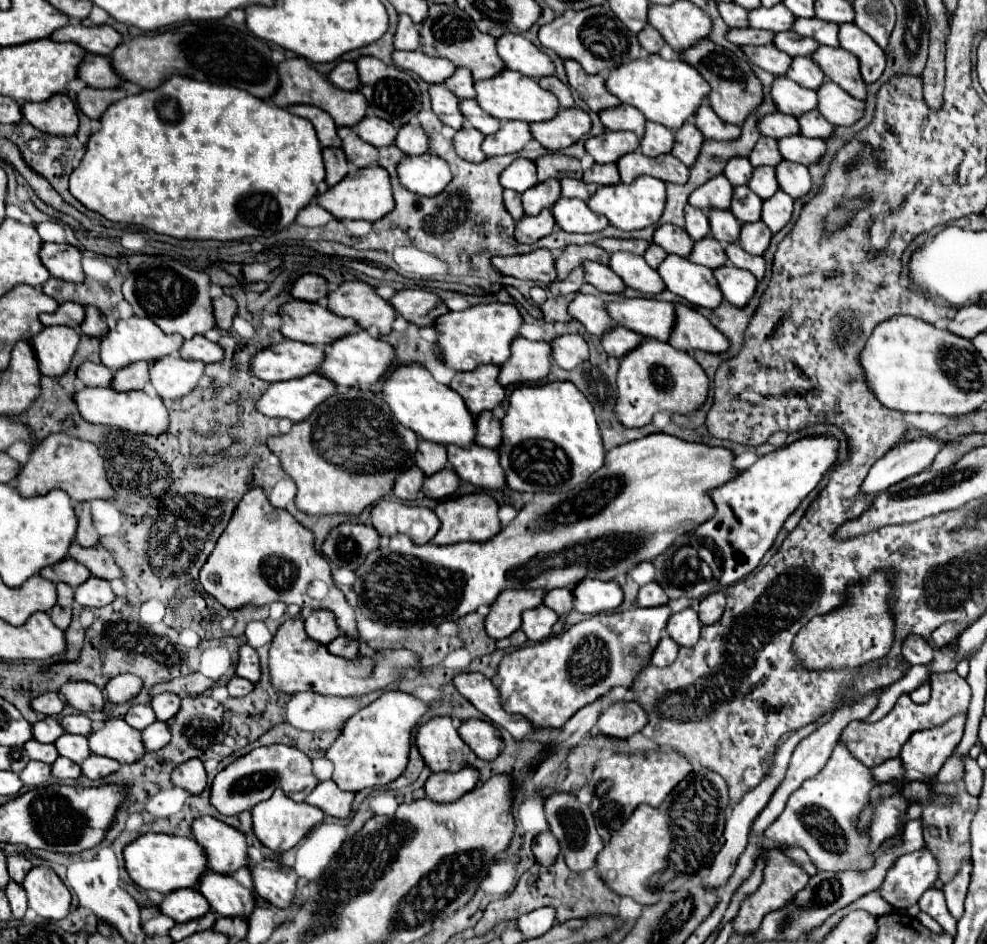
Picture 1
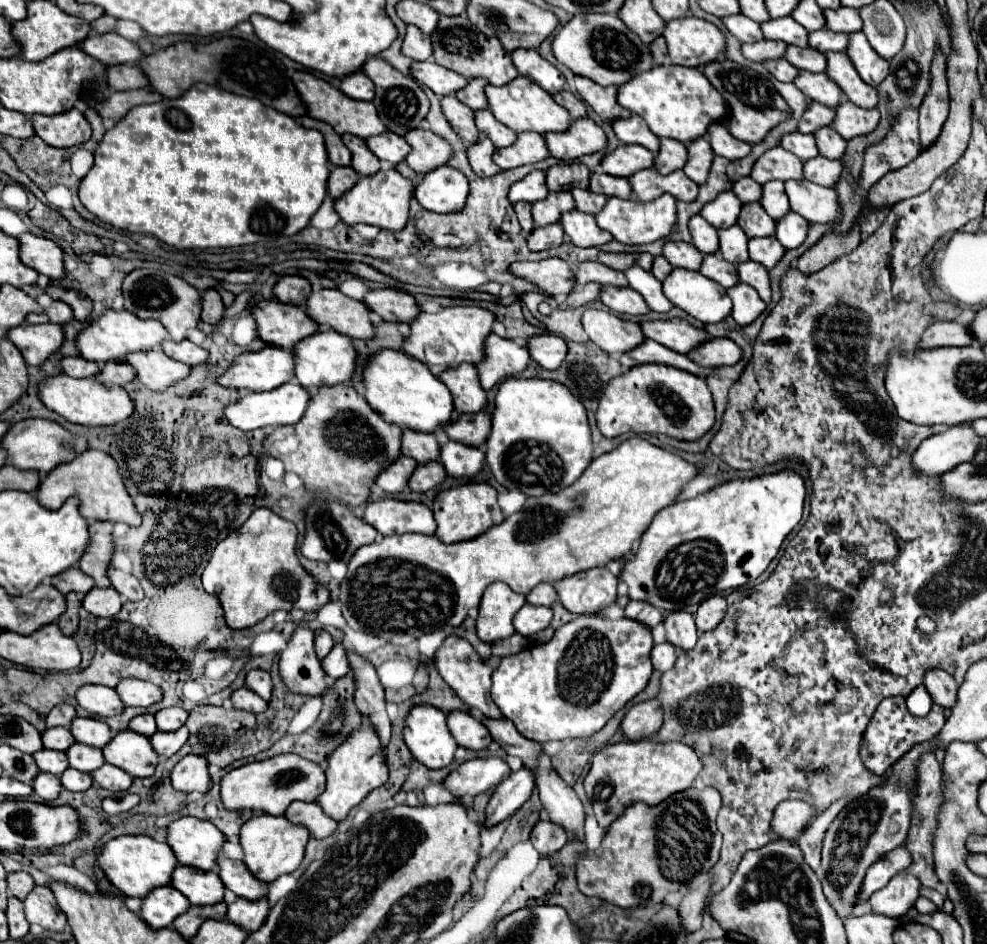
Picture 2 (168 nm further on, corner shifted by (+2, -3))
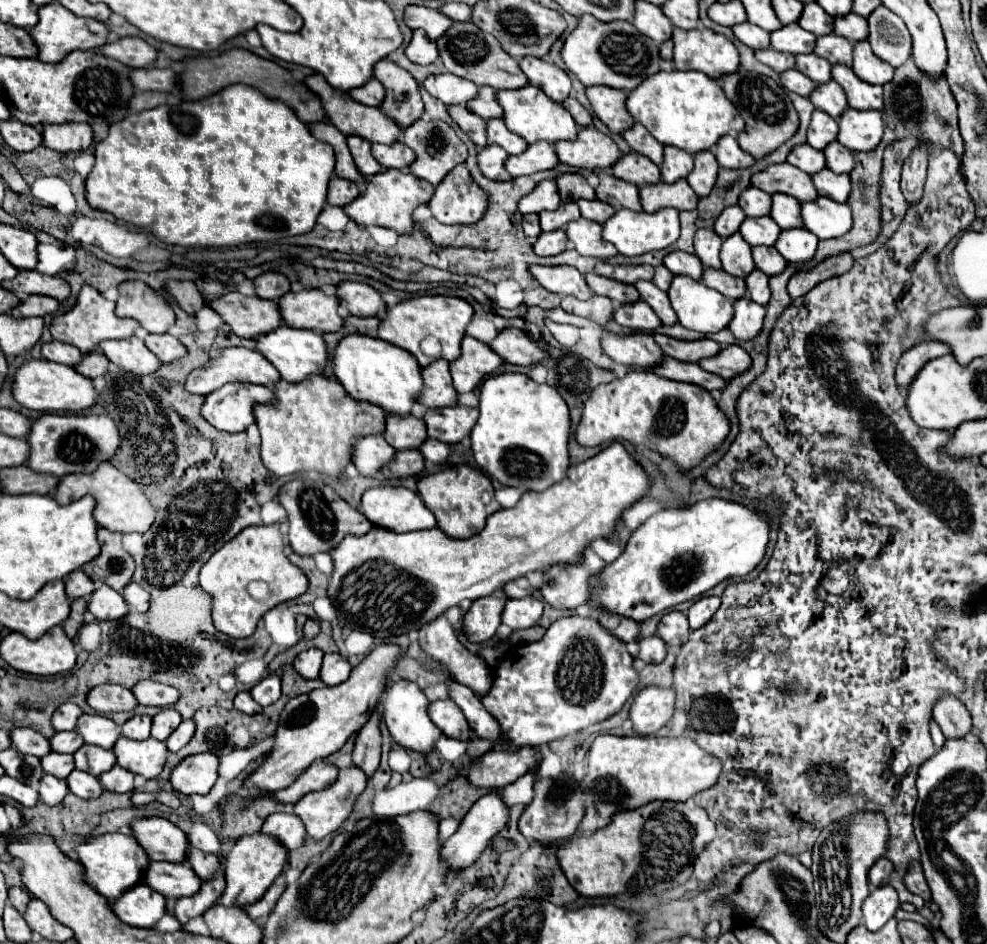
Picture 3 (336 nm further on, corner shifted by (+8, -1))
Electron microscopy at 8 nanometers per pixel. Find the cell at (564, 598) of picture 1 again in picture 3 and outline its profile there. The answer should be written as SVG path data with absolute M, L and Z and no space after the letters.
M517 578L515 582L509 582L509 586L503 586L503 592L509 598L523 598L523 596L531 596L533 594L533 586L529 584L527 578Z

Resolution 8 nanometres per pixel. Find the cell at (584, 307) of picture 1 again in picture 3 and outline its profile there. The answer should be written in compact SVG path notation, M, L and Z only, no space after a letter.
M605 330L601 346L613 362L623 364L623 366L643 368L643 370L653 370L665 358L657 342L649 334L643 334L643 332L629 334L629 336L617 336Z

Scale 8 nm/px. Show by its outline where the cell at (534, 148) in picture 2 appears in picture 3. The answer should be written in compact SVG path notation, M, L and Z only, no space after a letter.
M535 142L531 144L523 154L509 156L505 162L505 168L517 178L517 176L529 176L541 170L551 170L557 166L557 154L553 144L549 142Z

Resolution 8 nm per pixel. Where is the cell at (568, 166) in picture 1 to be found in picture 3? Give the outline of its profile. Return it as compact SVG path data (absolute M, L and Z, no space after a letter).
M561 174L557 178L557 186L563 202L577 202L581 198L595 200L595 190L587 184L581 174Z

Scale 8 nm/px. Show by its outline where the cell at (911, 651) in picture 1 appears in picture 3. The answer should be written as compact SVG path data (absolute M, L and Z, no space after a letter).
M945 696L945 698L941 698L941 702L935 704L933 718L939 724L939 728L947 740L961 738L971 730L971 714L953 696Z

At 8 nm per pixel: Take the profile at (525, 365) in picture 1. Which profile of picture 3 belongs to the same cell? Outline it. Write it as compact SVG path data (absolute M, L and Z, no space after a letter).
M465 336L461 342L461 356L449 364L453 388L457 394L471 392L489 374L493 374L503 360L483 342Z

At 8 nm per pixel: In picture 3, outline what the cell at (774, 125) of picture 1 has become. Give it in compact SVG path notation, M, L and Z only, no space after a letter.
M807 144L797 146L797 148L789 154L787 162L793 164L793 166L797 166L799 170L803 170L803 172L807 172L807 174L817 174L817 170L827 168L827 166L825 166L825 156L823 156L823 152L813 150L813 148L807 146Z

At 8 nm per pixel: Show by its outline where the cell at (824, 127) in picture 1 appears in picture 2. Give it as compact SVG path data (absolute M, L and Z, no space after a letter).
M831 126L819 128L819 132L815 132L815 142L817 142L819 154L827 158L841 158L845 152L845 140Z

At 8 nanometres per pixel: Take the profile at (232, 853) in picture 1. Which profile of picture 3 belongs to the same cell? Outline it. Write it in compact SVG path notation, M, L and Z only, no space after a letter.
M141 818L131 822L133 838L147 852L149 860L185 862L187 836L175 824L165 818Z

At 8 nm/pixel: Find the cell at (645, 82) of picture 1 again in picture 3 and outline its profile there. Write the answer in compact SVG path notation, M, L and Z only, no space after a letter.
M659 72L645 78L641 86L629 92L627 110L635 122L643 124L651 136L663 146L675 146L689 154L711 150L725 134L737 136L745 130L745 122L737 108L729 102L721 86L703 72Z

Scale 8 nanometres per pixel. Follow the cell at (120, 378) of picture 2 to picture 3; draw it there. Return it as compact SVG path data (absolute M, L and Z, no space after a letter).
M93 350L83 356L83 360L75 366L75 370L87 378L95 378L107 372L107 364L109 360L105 358L105 354L101 354L101 350Z

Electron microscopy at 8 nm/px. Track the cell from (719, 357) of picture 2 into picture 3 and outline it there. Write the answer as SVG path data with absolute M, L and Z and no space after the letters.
M727 346L717 356L701 360L699 366L725 380L733 380L751 368L751 356L741 346Z

